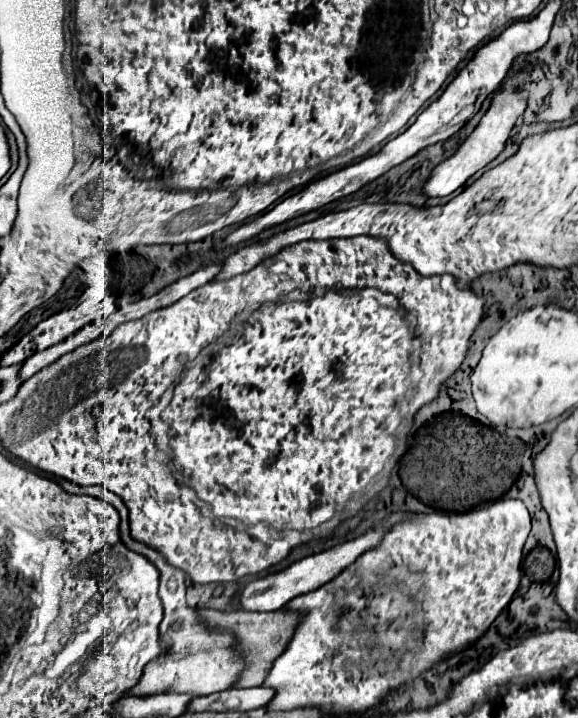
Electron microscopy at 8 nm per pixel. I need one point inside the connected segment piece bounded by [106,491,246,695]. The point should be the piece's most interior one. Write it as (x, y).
(195, 658)

